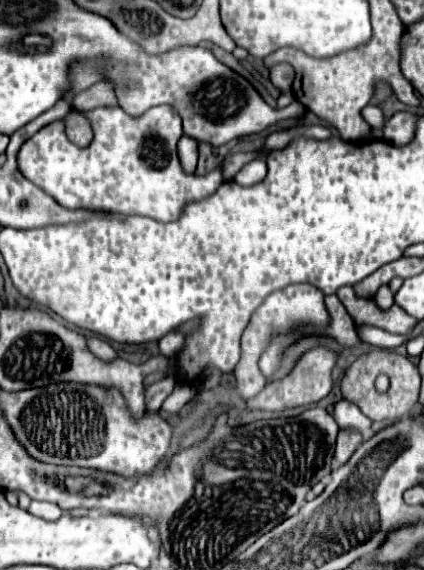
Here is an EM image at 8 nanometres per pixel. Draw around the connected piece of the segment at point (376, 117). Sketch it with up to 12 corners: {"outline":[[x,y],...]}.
{"outline":[[366,106],[362,110],[364,120],[382,130],[384,122],[378,106]]}

